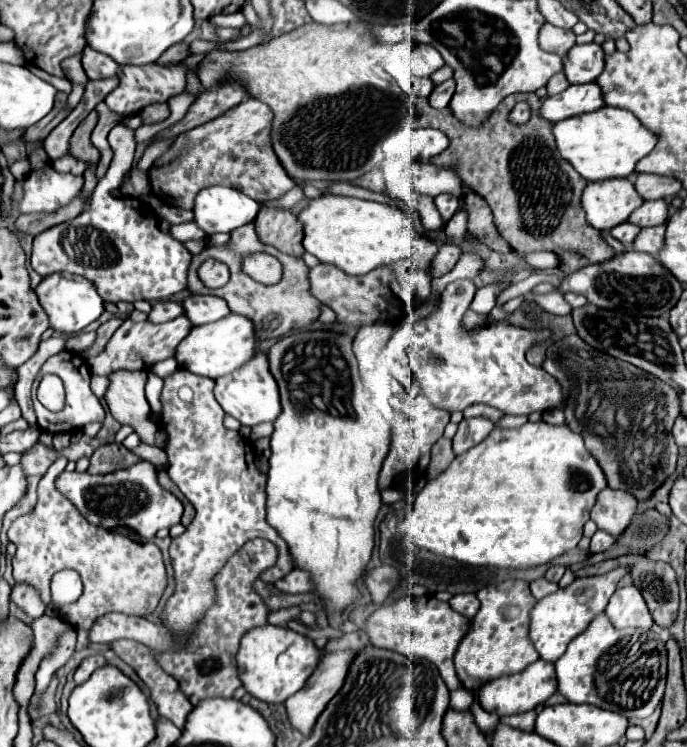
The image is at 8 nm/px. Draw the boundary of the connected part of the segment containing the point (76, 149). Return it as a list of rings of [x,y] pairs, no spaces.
[[[92,111],[84,121],[82,125],[78,125],[78,129],[74,131],[72,139],[70,139],[70,153],[78,159],[84,159],[84,161],[90,161],[90,163],[98,163],[98,157],[100,157],[100,151],[92,145],[90,141],[90,135],[94,131],[98,123],[98,113]]]

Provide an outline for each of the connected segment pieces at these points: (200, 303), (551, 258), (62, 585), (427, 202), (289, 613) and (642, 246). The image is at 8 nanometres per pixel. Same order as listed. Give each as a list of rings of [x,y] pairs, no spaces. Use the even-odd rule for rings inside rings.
[[[190,295],[182,301],[182,307],[192,325],[214,323],[230,313],[226,301],[214,295]]]
[[[522,253],[522,257],[534,269],[552,269],[558,265],[558,257],[554,253]]]
[[[60,571],[52,577],[52,599],[54,605],[76,601],[82,593],[82,581],[76,571]]]
[[[420,195],[420,197],[418,197],[418,207],[416,207],[416,211],[420,213],[422,225],[424,225],[428,231],[436,231],[436,229],[442,227],[444,221],[442,221],[442,217],[440,217],[436,205],[434,205],[434,199],[432,199],[430,195]]]
[[[288,607],[288,609],[280,609],[280,611],[270,611],[270,613],[268,613],[268,623],[286,627],[286,623],[288,623],[290,619],[298,619],[298,613],[300,613],[298,607]]]
[[[658,225],[658,227],[648,227],[648,229],[642,229],[638,233],[638,237],[634,239],[634,249],[636,251],[642,251],[642,253],[650,253],[656,257],[656,253],[660,253],[660,245],[664,243],[664,233],[666,233],[666,227],[664,225]]]

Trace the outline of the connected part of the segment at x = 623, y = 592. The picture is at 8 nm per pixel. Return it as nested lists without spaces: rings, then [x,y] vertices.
[[[626,585],[616,589],[616,593],[610,597],[606,613],[612,625],[616,625],[616,629],[624,629],[624,627],[650,629],[654,625],[652,615],[648,613],[642,593],[638,591],[636,585]]]

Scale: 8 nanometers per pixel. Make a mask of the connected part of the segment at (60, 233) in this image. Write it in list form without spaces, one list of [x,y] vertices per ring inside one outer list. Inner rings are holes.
[[[120,123],[108,135],[110,147],[114,151],[114,159],[110,163],[108,173],[104,179],[98,181],[90,207],[74,217],[70,223],[54,225],[34,237],[32,247],[32,269],[38,275],[50,275],[58,271],[68,271],[86,277],[96,285],[98,295],[104,301],[158,301],[168,299],[170,295],[186,289],[186,273],[190,251],[164,233],[154,219],[156,213],[150,209],[150,217],[140,215],[140,201],[118,201],[110,195],[110,189],[116,189],[122,183],[122,177],[130,171],[134,151],[136,151],[136,137],[134,129]]]

